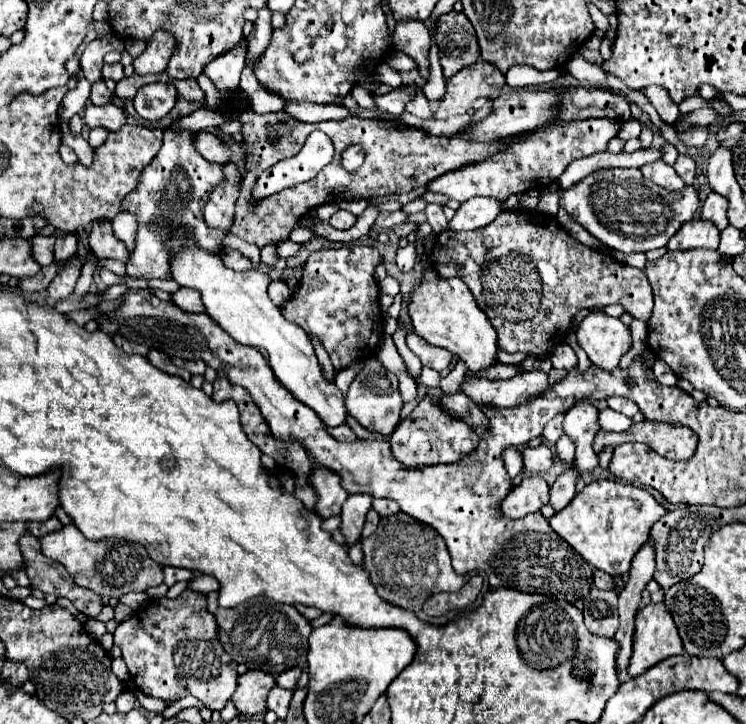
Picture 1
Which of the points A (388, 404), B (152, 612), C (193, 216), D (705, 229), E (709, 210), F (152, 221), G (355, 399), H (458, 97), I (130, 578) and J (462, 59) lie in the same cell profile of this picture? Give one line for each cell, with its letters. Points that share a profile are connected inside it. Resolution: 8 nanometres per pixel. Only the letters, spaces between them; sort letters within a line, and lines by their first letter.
A G
B
C F
D
E
H
I
J

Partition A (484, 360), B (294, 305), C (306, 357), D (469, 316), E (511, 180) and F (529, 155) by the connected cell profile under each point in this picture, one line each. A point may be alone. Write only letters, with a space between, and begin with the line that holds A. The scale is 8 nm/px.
A D
B
C
E F

